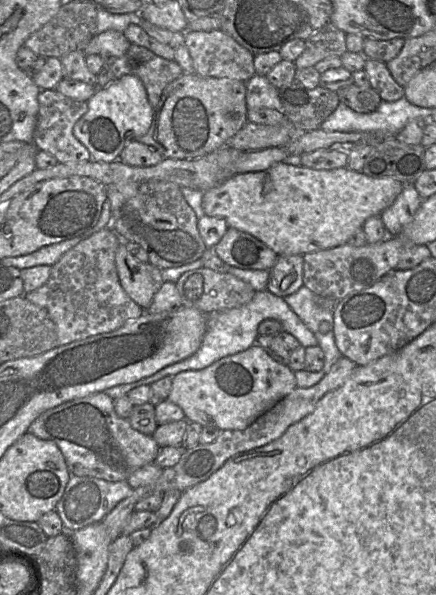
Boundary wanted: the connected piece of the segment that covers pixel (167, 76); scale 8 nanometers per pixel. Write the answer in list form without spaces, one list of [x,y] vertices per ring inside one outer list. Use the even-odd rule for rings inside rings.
[[[130,44],[121,57],[105,59],[97,74],[97,86],[105,88],[125,75],[137,76],[142,81],[149,104],[154,108],[164,88],[183,75],[183,70],[175,60],[164,59],[143,46]]]

